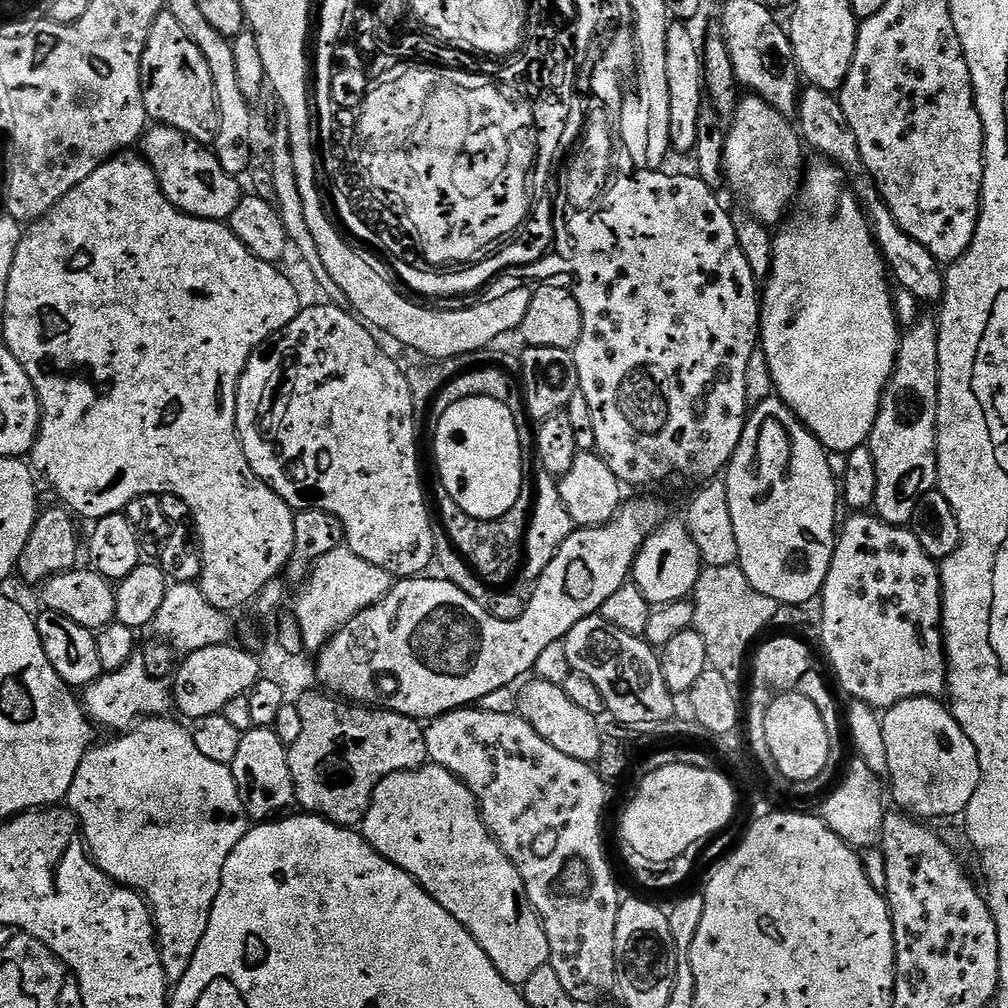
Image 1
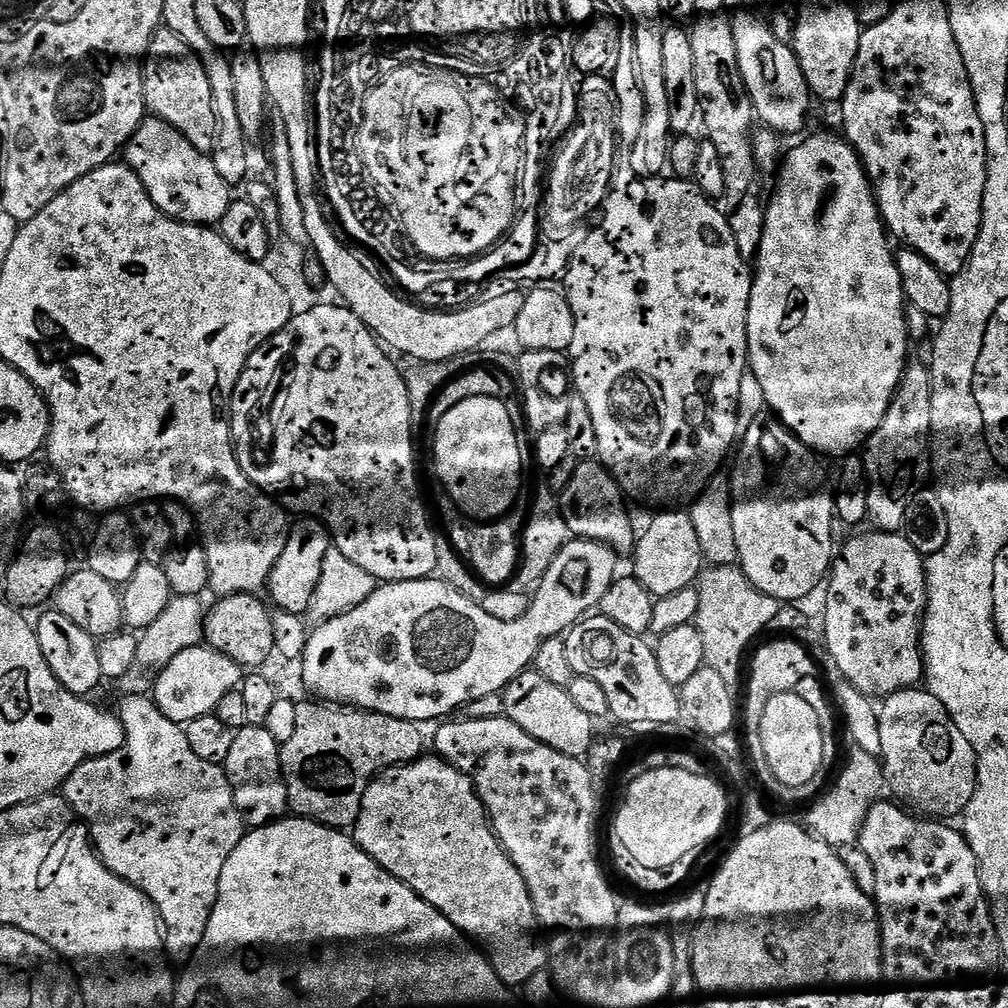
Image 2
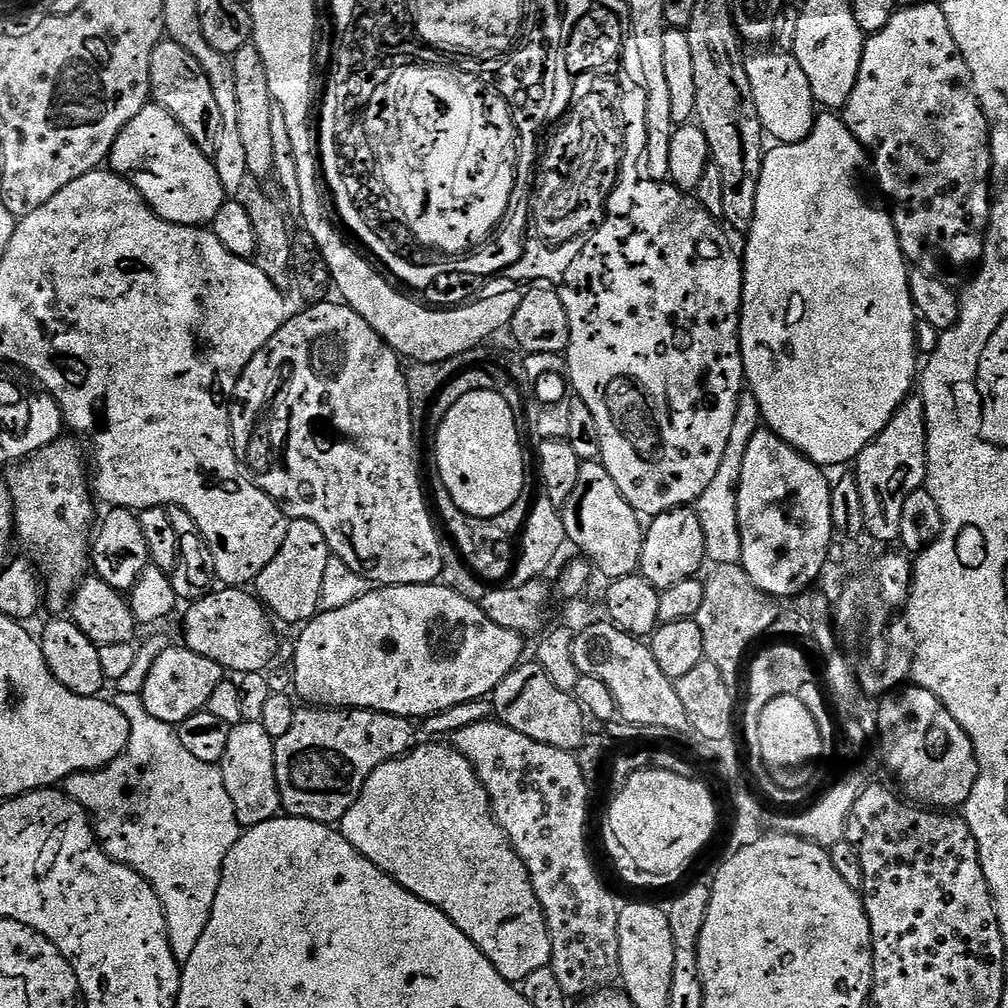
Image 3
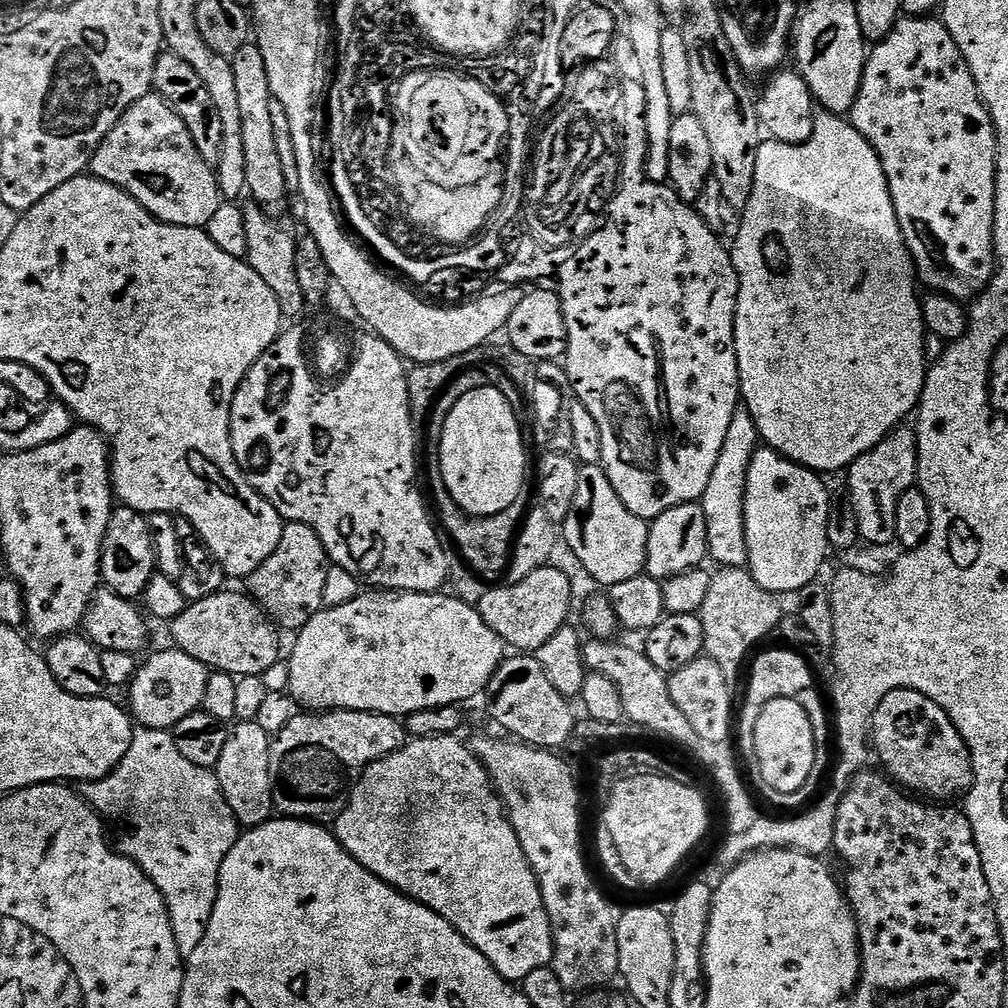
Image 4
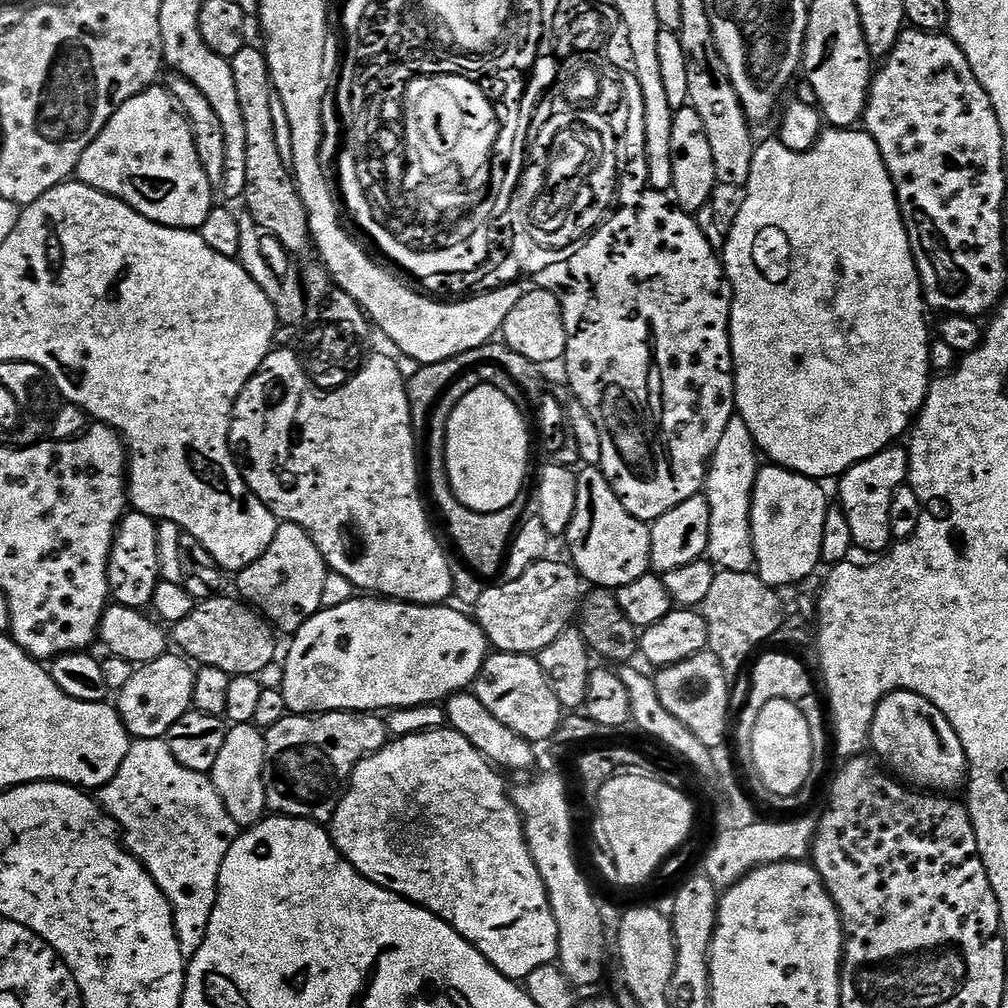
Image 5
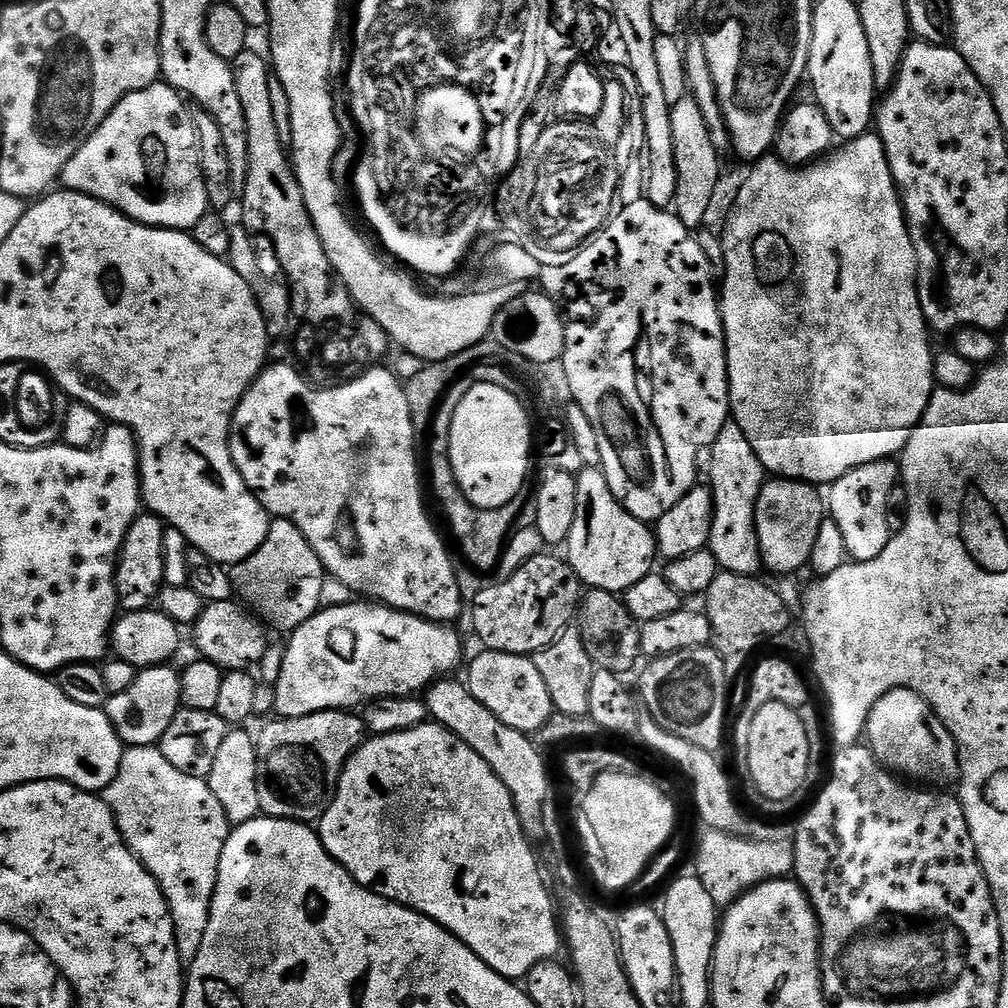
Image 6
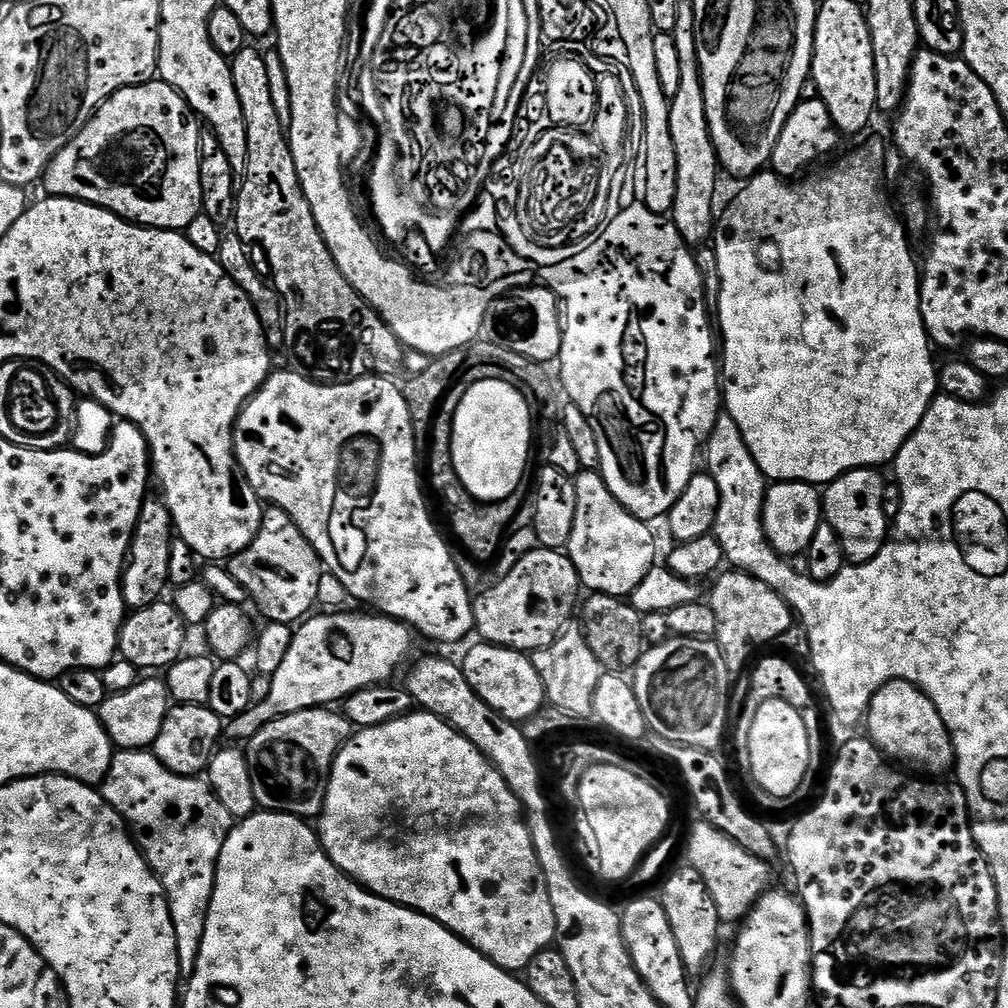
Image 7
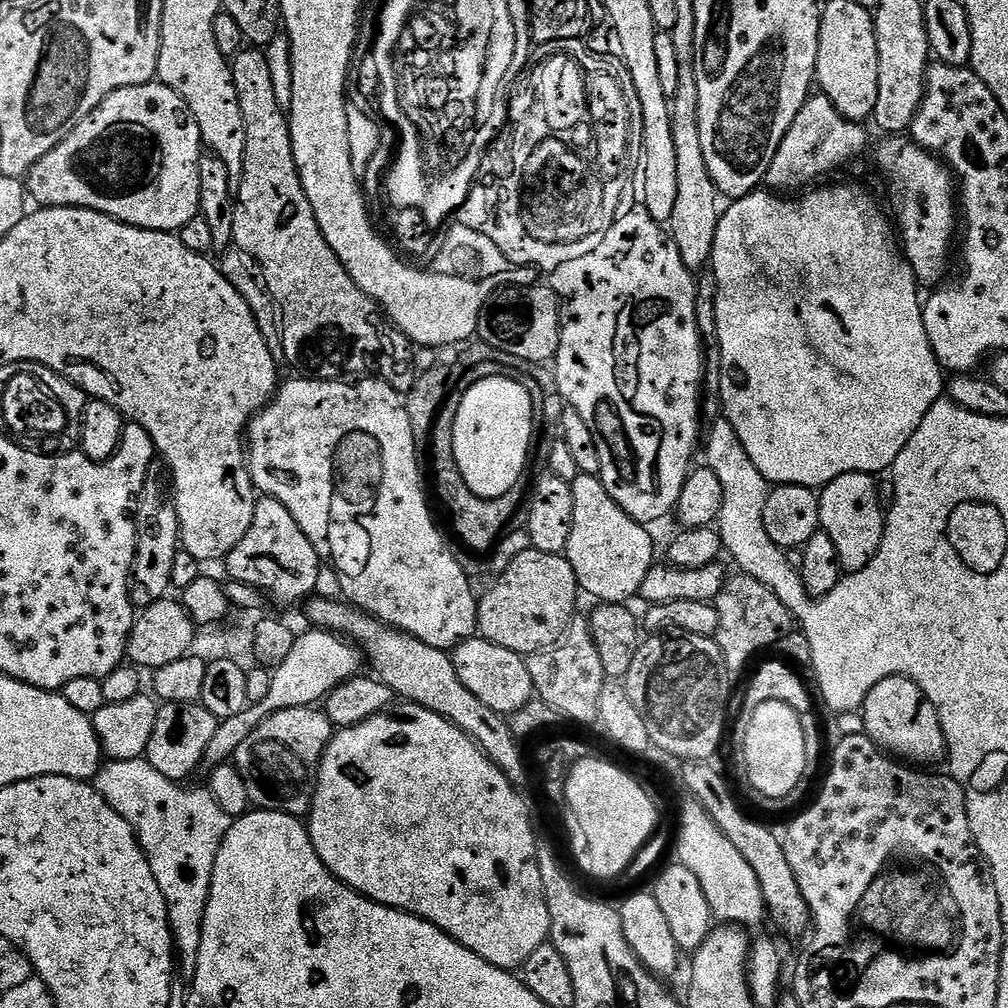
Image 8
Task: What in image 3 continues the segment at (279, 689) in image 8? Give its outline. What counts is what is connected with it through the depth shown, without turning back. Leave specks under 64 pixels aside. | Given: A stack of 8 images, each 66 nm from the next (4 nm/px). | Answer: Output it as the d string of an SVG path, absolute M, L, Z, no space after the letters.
M443 582L435 584L394 584L365 591L364 596L350 602L350 606L342 606L338 610L330 610L329 612L321 611L313 616L307 624L303 625L299 632L300 637L296 640L296 653L292 656L290 671L295 695L301 701L304 699L305 705L323 706L329 710L368 708L371 712L385 712L386 714L409 718L417 718L416 716L427 718L446 710L450 706L458 706L462 702L491 697L492 693L496 691L498 682L502 682L502 678L506 678L506 674L510 674L515 670L516 665L521 663L523 656L520 655L524 652L525 640L521 633L506 630L502 626L498 626L498 622L490 622L490 618L477 601L462 598L462 594L450 590Z

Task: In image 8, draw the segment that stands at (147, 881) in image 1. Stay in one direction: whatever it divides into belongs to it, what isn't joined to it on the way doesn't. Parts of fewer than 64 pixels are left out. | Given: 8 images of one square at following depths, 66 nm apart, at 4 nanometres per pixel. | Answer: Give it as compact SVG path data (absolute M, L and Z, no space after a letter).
M147 759L138 760L108 760L96 774L94 787L97 792L102 794L102 798L106 798L106 802L117 812L122 814L122 818L126 818L128 825L135 830L136 839L140 842L140 849L144 852L145 858L150 862L150 870L154 874L154 878L158 882L158 890L162 890L162 898L166 898L166 906L168 907L168 924L172 928L172 939L174 941L174 952L178 957L178 980L185 986L191 986L194 982L194 974L198 974L198 950L202 946L202 926L206 918L206 906L210 898L210 886L212 885L212 875L214 874L214 862L218 858L218 850L222 846L222 842L226 838L226 834L232 828L233 817L226 814L226 810L222 810L222 806L218 806L218 802L214 802L212 793L200 788L184 788L183 783L166 778L162 774L158 774L158 770L154 770L154 766L148 764Z

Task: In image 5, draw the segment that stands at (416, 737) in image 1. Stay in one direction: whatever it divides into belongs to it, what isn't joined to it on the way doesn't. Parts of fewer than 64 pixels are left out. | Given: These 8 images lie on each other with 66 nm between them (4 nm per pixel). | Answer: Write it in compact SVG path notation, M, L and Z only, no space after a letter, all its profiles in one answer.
M370 712L283 716L264 732L264 781L269 809L281 816L295 816L321 826L327 825L340 805L340 797L358 762L382 750L389 740L387 723L379 715Z

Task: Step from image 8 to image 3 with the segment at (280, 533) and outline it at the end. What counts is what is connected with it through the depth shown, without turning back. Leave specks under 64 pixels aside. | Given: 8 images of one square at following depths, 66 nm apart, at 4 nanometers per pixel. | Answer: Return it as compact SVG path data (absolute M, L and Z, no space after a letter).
M289 520L282 550L274 554L270 566L254 582L255 595L277 621L285 620L295 626L307 624L321 611L322 578L326 578L326 562L332 556L326 534L314 522Z

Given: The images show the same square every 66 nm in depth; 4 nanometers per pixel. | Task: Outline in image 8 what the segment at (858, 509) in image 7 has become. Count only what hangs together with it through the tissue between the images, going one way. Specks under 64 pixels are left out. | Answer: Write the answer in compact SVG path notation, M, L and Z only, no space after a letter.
M851 472L834 478L819 493L820 528L830 534L834 550L838 550L840 567L845 573L857 572L872 561L884 537L885 509L876 489L877 477L867 472Z

